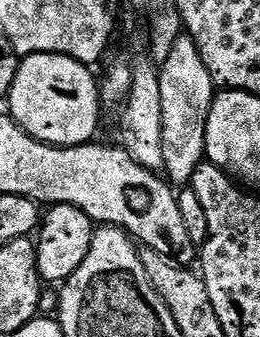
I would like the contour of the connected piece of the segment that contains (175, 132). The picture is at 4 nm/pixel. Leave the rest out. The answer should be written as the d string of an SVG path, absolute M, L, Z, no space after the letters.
M182 36L175 40L167 60L160 63L160 95L162 96L163 174L174 187L192 183L195 168L206 161L205 129L207 116L215 97L215 87L195 40Z

